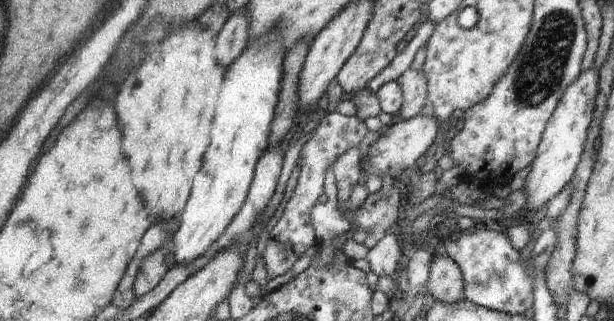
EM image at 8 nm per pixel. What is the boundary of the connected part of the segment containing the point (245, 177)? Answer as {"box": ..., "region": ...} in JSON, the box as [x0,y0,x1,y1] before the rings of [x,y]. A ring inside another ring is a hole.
{"box":[171,31,286,266],"region":[[[276,31],[261,34],[256,40],[250,41],[251,43],[247,45],[240,57],[236,58],[224,74],[213,124],[209,131],[210,145],[203,155],[200,171],[194,176],[188,201],[179,217],[179,229],[171,237],[174,242],[174,265],[172,266],[192,263],[198,257],[203,256],[210,245],[224,233],[226,226],[240,211],[241,205],[244,205],[255,174],[256,164],[261,155],[266,152],[267,137],[278,101],[283,57],[286,51],[281,49]]]}

